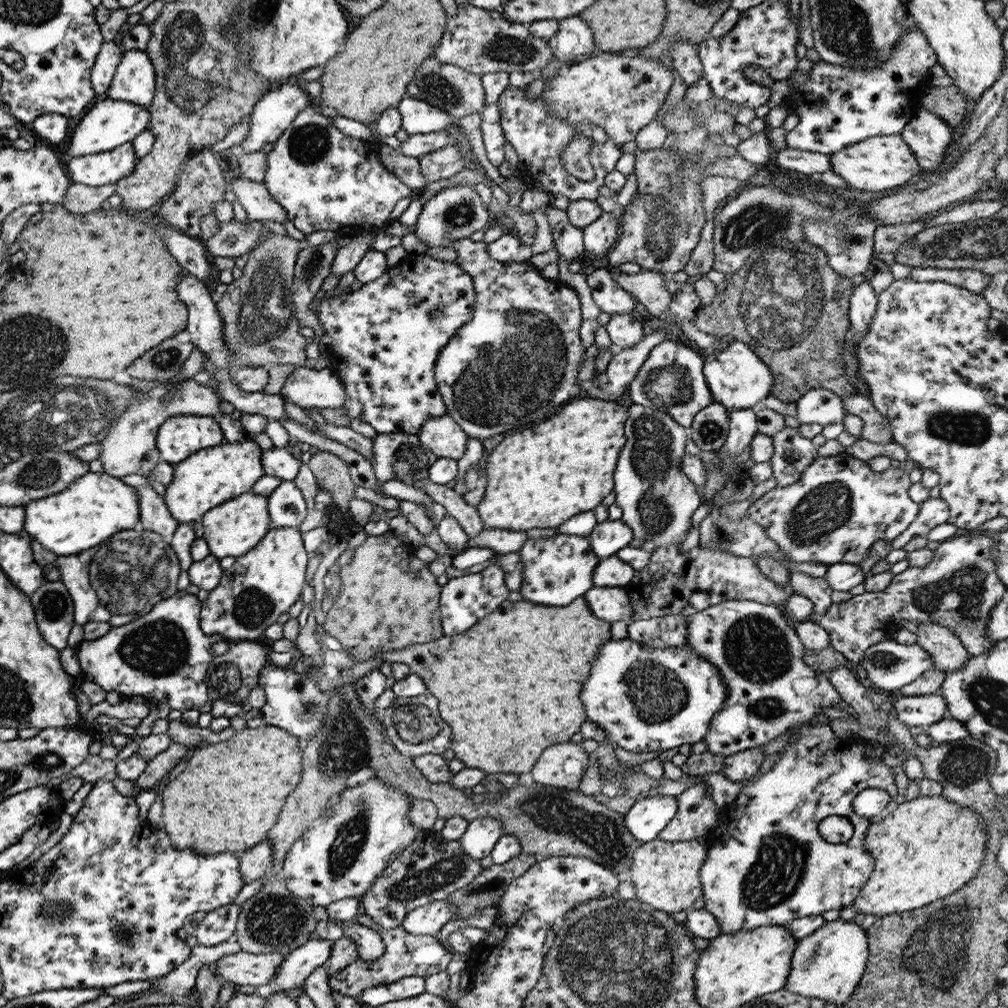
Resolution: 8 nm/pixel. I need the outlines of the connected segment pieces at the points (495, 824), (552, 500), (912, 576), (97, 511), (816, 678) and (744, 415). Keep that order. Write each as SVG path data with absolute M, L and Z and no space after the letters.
M480 817L469 821L459 843L464 852L473 859L488 856L498 839L503 835L503 824L496 817Z
M579 396L570 400L563 405L562 410L558 410L554 417L534 426L523 430L522 432L507 434L503 436L499 444L493 448L488 458L486 458L486 468L483 476L486 476L486 490L481 502L475 506L478 511L479 517L486 528L500 528L500 530L528 531L531 528L557 528L566 520L573 518L577 514L592 511L602 500L613 491L614 481L613 472L616 468L616 461L623 444L626 442L624 437L624 421L628 416L628 411L620 402L602 400L601 398L588 398L586 396Z
M985 533L983 535L964 535L952 537L940 542L932 560L926 566L910 565L906 570L892 577L892 582L880 592L865 592L840 603L833 602L824 614L816 614L812 611L806 621L819 624L826 633L830 633L830 643L837 652L840 652L853 665L860 662L862 656L874 644L895 640L896 632L902 628L903 623L915 621L916 624L934 622L941 624L944 628L952 630L958 640L971 656L988 654L998 641L988 639L988 622L991 612L1000 602L1002 595L1007 592L1006 586L1002 584L1001 578L997 575L997 552L995 551L997 535Z
M88 471L62 492L30 501L23 509L25 510L24 531L58 557L75 555L83 550L92 549L118 531L130 530L139 526L139 508L135 488L126 485L123 479L110 476L105 472Z
M752 600L724 601L686 617L686 646L718 669L728 691L724 706L710 719L708 730L701 740L708 752L728 757L762 747L793 726L809 722L822 708L836 707L841 702L840 694L828 680L828 674L817 673L802 660L806 649L787 618L782 607Z
M751 408L728 410L729 434L726 442L721 446L723 452L737 456L747 449L757 430L757 413Z

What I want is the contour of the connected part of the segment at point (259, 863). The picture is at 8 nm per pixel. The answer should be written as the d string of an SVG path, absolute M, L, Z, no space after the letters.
M267 838L240 854L239 871L245 884L263 878L272 865L273 848Z

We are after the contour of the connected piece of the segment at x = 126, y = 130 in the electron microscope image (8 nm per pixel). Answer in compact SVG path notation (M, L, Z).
M108 98L97 103L94 102L74 128L70 146L66 152L70 158L76 158L113 150L121 144L132 142L138 134L146 131L147 122L150 122L150 113L146 106Z

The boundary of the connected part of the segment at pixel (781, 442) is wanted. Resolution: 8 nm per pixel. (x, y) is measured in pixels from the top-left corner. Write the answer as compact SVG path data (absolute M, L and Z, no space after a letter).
M784 426L773 438L773 476L777 487L785 487L798 480L802 471L810 466L818 451L811 440L802 437L799 429Z

